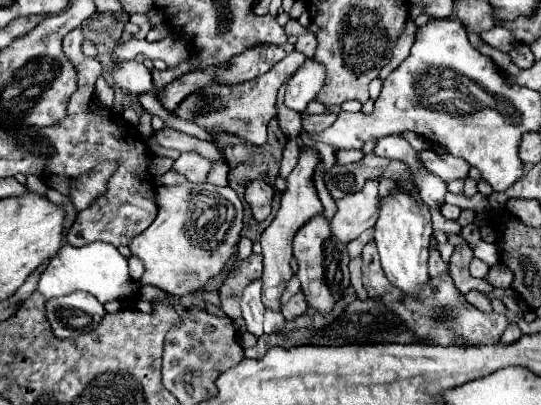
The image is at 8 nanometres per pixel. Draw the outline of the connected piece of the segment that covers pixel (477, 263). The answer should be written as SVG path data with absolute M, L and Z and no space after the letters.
M472 258L472 262L470 262L470 274L474 278L484 278L488 274L488 270L490 270L490 266L486 262L482 262L478 258Z

